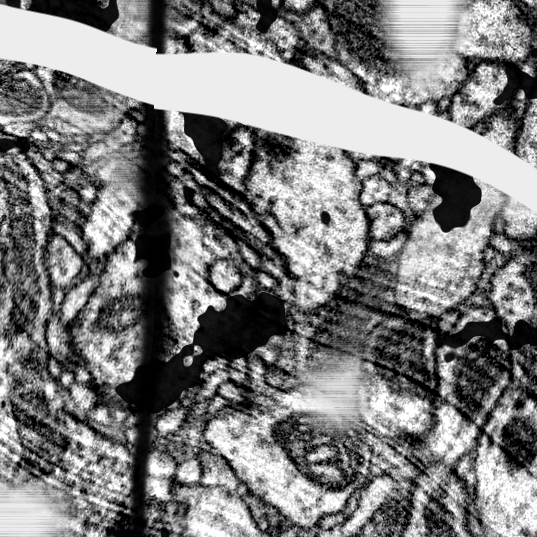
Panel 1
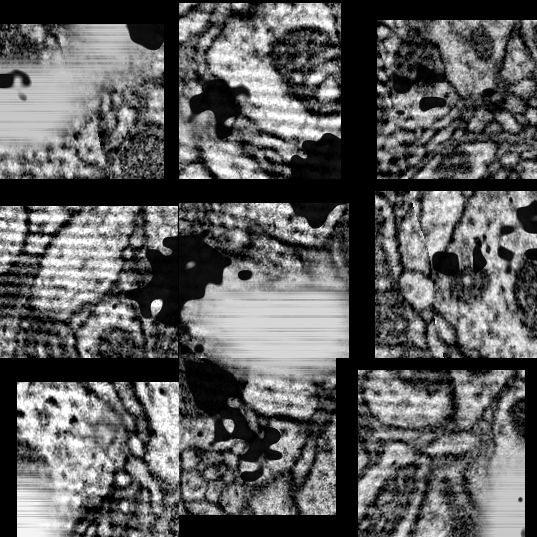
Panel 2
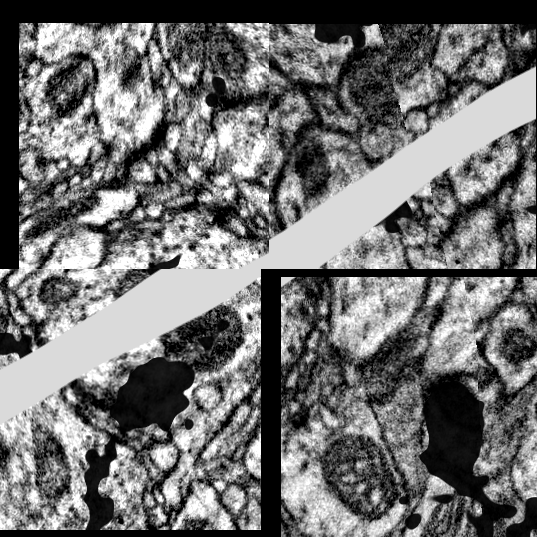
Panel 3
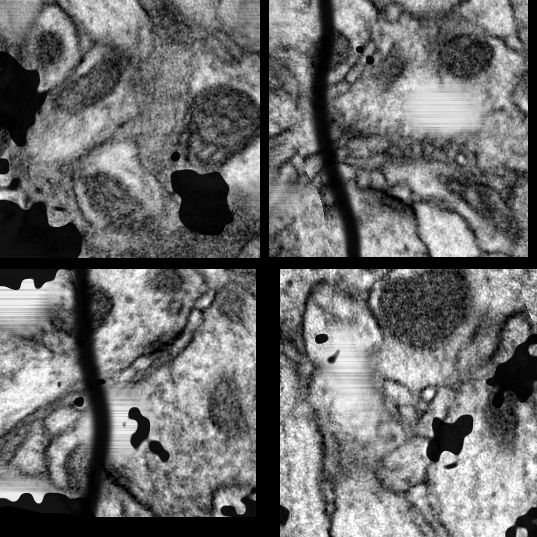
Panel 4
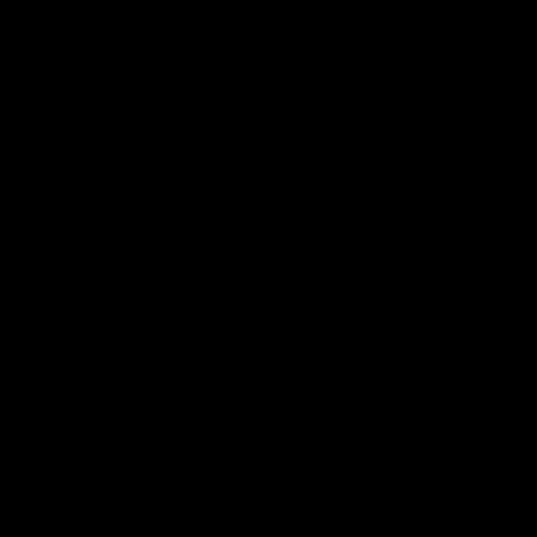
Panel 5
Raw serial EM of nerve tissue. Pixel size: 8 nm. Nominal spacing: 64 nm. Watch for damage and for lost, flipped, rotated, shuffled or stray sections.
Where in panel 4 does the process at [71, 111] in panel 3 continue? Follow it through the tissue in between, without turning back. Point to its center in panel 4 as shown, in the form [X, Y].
[477, 71]

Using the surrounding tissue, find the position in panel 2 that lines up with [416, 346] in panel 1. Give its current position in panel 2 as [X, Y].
[54, 325]

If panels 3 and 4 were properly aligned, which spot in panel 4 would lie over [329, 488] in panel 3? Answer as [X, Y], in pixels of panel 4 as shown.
[254, 137]

